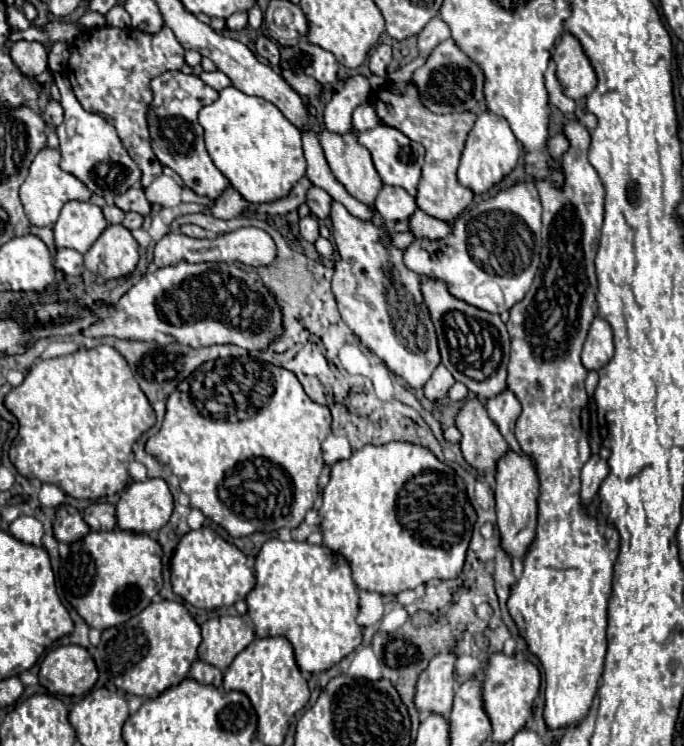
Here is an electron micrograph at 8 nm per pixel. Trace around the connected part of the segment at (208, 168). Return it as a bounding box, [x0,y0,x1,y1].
[147,70,229,200]

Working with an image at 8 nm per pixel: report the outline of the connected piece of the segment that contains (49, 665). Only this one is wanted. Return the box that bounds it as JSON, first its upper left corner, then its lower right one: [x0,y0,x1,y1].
[39,646,97,696]

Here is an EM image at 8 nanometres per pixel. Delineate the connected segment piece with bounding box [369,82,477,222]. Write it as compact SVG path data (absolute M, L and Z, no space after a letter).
M387 82L385 86L381 86L379 90L373 90L369 94L369 104L375 106L375 112L381 120L381 124L397 128L407 138L425 146L427 156L425 156L425 166L423 166L423 176L421 176L421 182L419 182L419 190L417 190L417 196L415 196L417 206L423 212L427 212L429 216L435 216L435 218L445 220L445 222L453 222L473 200L473 192L469 188L465 188L463 184L459 184L457 168L459 168L459 158L461 158L465 138L467 138L469 130L473 128L473 124L477 120L477 114L457 112L457 114L439 116L439 114L431 112L419 100L419 90L413 82L407 84L405 92L401 92L401 94L393 92L391 84Z

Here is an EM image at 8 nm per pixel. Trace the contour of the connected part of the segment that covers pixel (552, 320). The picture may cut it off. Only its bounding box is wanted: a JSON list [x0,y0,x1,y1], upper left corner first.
[507,120,619,728]

